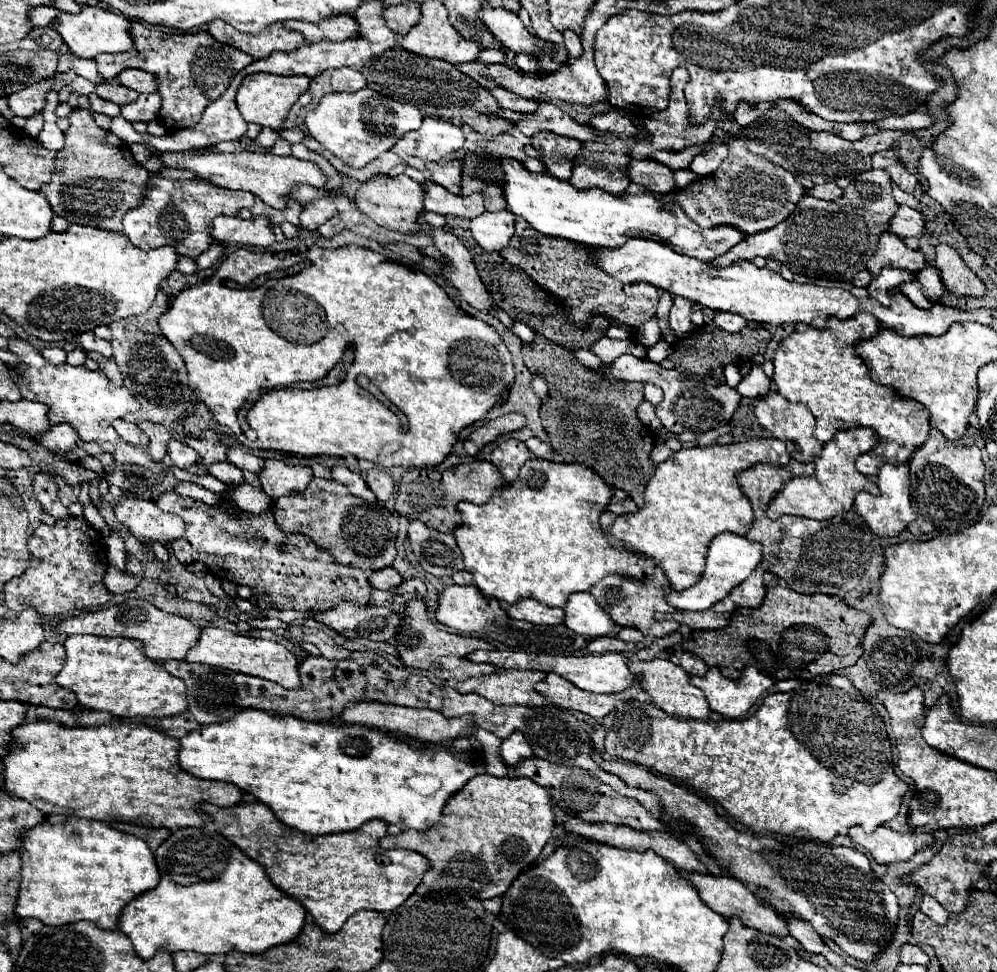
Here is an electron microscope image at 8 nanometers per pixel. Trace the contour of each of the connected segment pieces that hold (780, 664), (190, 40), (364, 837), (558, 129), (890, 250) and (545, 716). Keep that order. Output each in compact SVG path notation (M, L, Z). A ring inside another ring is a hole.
M774 578L766 588L766 600L760 608L736 610L732 624L724 630L696 632L692 646L708 666L720 668L728 678L740 678L746 666L760 668L760 672L774 682L786 678L814 678L856 664L862 654L864 632L872 622L872 614L848 606L838 596L798 594L784 580Z
M142 22L130 24L130 36L134 40L132 50L116 54L101 53L94 58L99 74L110 79L126 68L138 68L156 74L158 92L162 96L160 120L172 130L182 130L198 124L204 108L222 96L236 72L254 62L252 56L228 48L226 44L216 44L208 32L196 34L162 34L160 30L150 30Z
M262 802L218 808L212 816L220 824L220 832L246 856L260 862L268 878L280 886L282 892L302 902L316 924L328 934L338 932L358 910L390 912L398 908L416 890L424 872L430 868L430 862L418 852L380 850L378 840L384 838L388 830L388 824L382 820L370 820L354 832L308 836L282 824ZM378 854L386 854L390 864L376 862Z
M540 102L538 110L532 114L518 114L518 112L504 110L504 120L516 124L516 128L526 136L534 136L536 132L554 132L560 136L578 138L582 142L594 138L590 126L578 124L574 118L570 118L558 106L548 104L548 102Z
M884 232L878 240L878 248L868 260L866 268L872 276L878 276L884 266L894 266L910 272L918 272L926 266L922 252L906 248L906 244L892 232Z
M448 684L442 686L442 692L444 692L442 714L446 718L458 718L458 716L472 714L472 722L476 726L494 732L502 740L518 730L526 736L528 744L532 746L532 750L538 758L552 760L554 764L562 764L562 766L570 766L570 768L578 766L578 768L584 768L588 772L600 772L600 766L592 760L592 756L588 756L588 750L592 748L590 736L582 730L580 722L574 718L574 714L570 710L564 710L556 704L546 704L544 708L494 706L492 702L488 702L486 698L482 698L478 694L460 694Z

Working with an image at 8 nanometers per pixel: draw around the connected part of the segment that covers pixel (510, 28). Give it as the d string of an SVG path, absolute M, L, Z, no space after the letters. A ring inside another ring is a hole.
M482 6L478 12L478 18L504 48L508 48L516 54L518 52L536 54L536 52L552 50L552 44L536 40L536 36L530 36L530 32L522 26L520 18L514 12L508 12L504 8Z

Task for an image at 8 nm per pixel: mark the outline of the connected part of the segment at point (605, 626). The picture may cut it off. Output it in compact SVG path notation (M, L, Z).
M574 592L564 606L564 626L580 636L598 638L610 634L616 624L606 612L602 612L588 592Z

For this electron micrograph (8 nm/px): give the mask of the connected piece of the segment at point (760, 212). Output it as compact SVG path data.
M730 138L728 150L728 158L714 174L700 176L686 188L656 194L658 200L664 204L678 204L700 228L734 226L744 234L756 234L786 220L786 216L794 212L798 200L806 194L800 178L768 158L752 154L740 138Z

